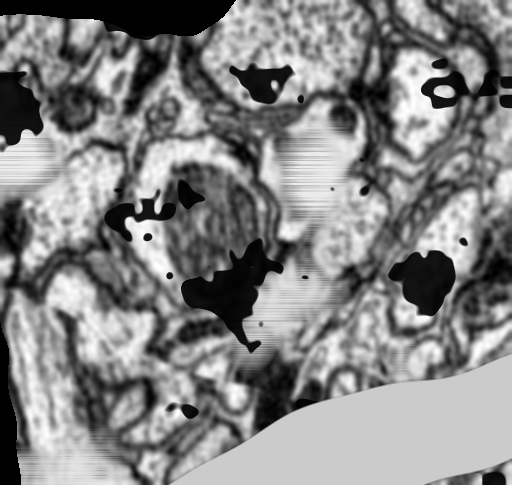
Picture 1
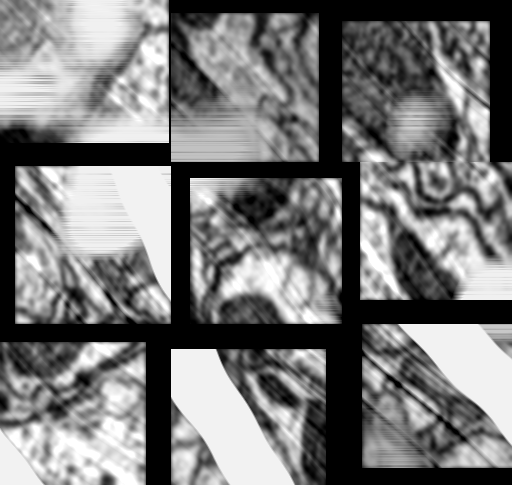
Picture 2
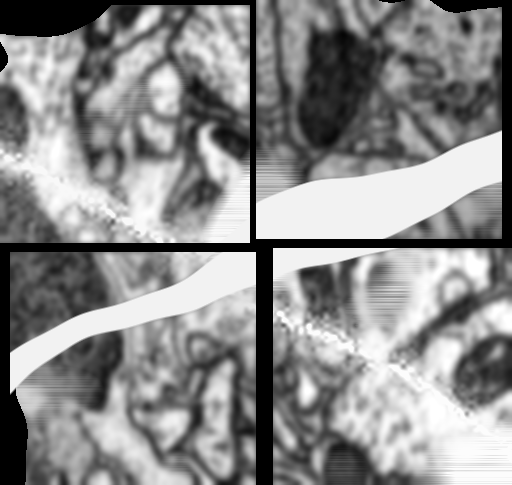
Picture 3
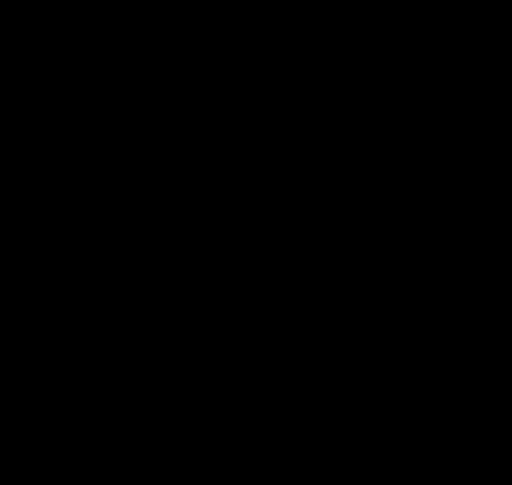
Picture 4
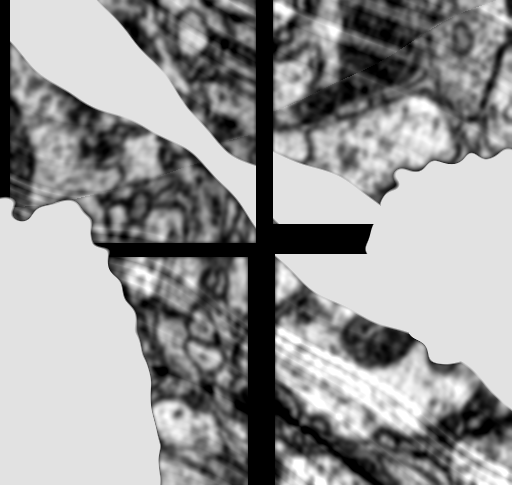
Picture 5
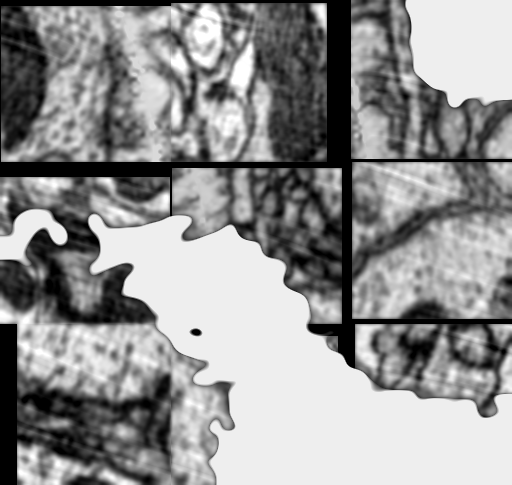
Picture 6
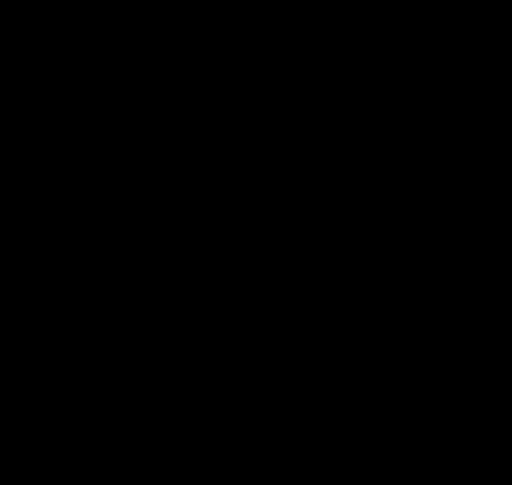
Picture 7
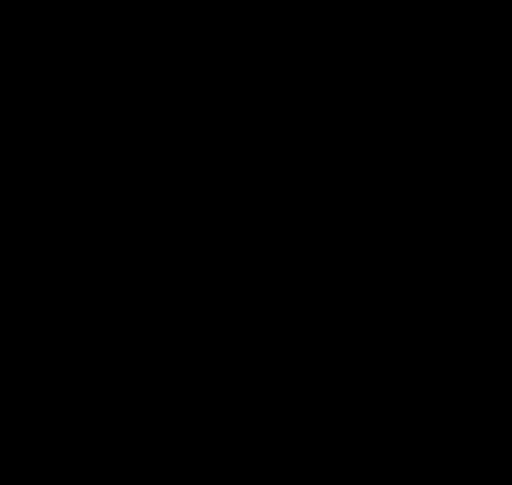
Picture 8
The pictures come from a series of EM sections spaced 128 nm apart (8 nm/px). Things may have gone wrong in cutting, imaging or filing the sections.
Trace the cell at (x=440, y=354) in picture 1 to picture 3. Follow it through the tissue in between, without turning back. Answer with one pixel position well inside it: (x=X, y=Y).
(x=164, y=429)

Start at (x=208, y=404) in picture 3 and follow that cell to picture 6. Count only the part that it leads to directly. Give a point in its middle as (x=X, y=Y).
(x=368, y=53)

